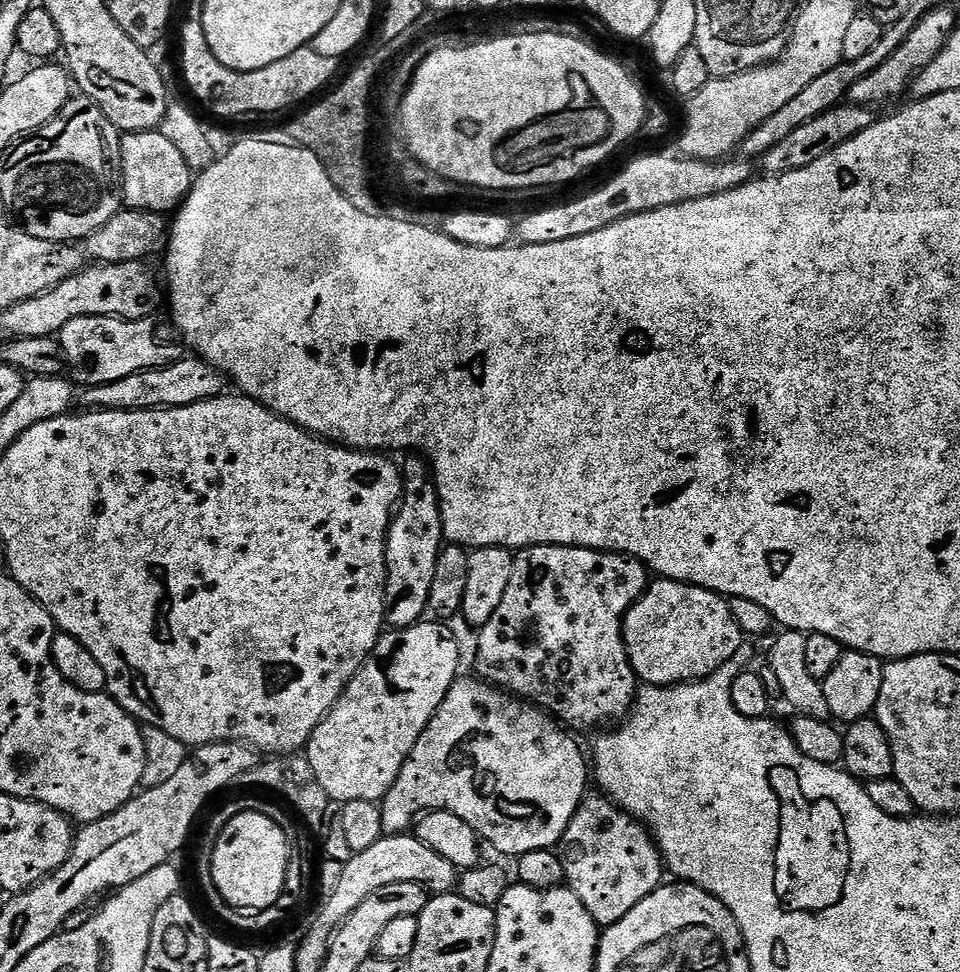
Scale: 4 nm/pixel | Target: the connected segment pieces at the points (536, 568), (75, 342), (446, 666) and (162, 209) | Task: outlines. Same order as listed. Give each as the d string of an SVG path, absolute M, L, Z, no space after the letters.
M534 544L530 548L519 549L515 553L510 574L510 586L506 586L506 594L502 594L502 602L498 602L498 610L480 629L480 641L476 644L476 672L479 679L525 701L531 702L551 714L561 725L569 729L592 728L603 720L620 722L633 711L638 699L638 681L636 671L628 660L628 650L624 647L622 621L628 609L644 595L650 583L649 569L643 562L622 552L599 552L593 548L567 548L553 544Z
M79 316L60 328L58 339L62 355L70 368L73 368L82 379L88 380L84 382L89 385L118 382L118 378L130 378L130 374L138 374L147 368L164 368L181 359L181 341L167 323L158 325L156 329L152 329L152 323L151 319L123 320L117 316Z
M421 622L409 628L388 630L381 635L371 658L356 671L340 700L333 706L324 721L312 732L306 745L306 755L318 778L318 786L326 790L329 801L343 806L359 800L383 801L394 786L406 758L414 750L418 738L442 706L452 683L457 680L460 668L460 644L447 628L447 623Z
M153 130L150 132L125 132L120 136L120 172L124 175L124 204L130 208L138 208L145 212L158 212L161 214L168 213L167 211L172 208L175 209L177 205L183 201L184 197L188 195L188 190L192 186L194 179L193 169L188 167L187 159L182 156L181 151L174 146L173 142L170 142L169 138L163 136L160 130Z

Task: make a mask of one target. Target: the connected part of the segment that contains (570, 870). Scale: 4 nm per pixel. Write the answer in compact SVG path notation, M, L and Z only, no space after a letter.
M585 795L574 818L570 818L570 826L558 845L558 855L567 887L578 894L578 898L582 898L582 906L590 910L590 918L594 918L596 924L607 926L626 918L626 914L630 914L630 910L634 910L638 902L642 902L655 888L661 887L660 875L665 875L666 869L651 832L633 816L621 812L618 805L612 803L607 796L592 795Z

